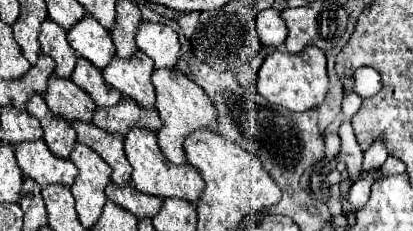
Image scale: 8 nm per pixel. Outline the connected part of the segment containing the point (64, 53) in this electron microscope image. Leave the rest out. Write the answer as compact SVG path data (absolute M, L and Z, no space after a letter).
M44 19L40 25L40 49L44 55L50 55L56 61L54 73L60 77L70 77L76 65L76 53L72 51L70 43L66 41L66 31L52 23L52 19Z

